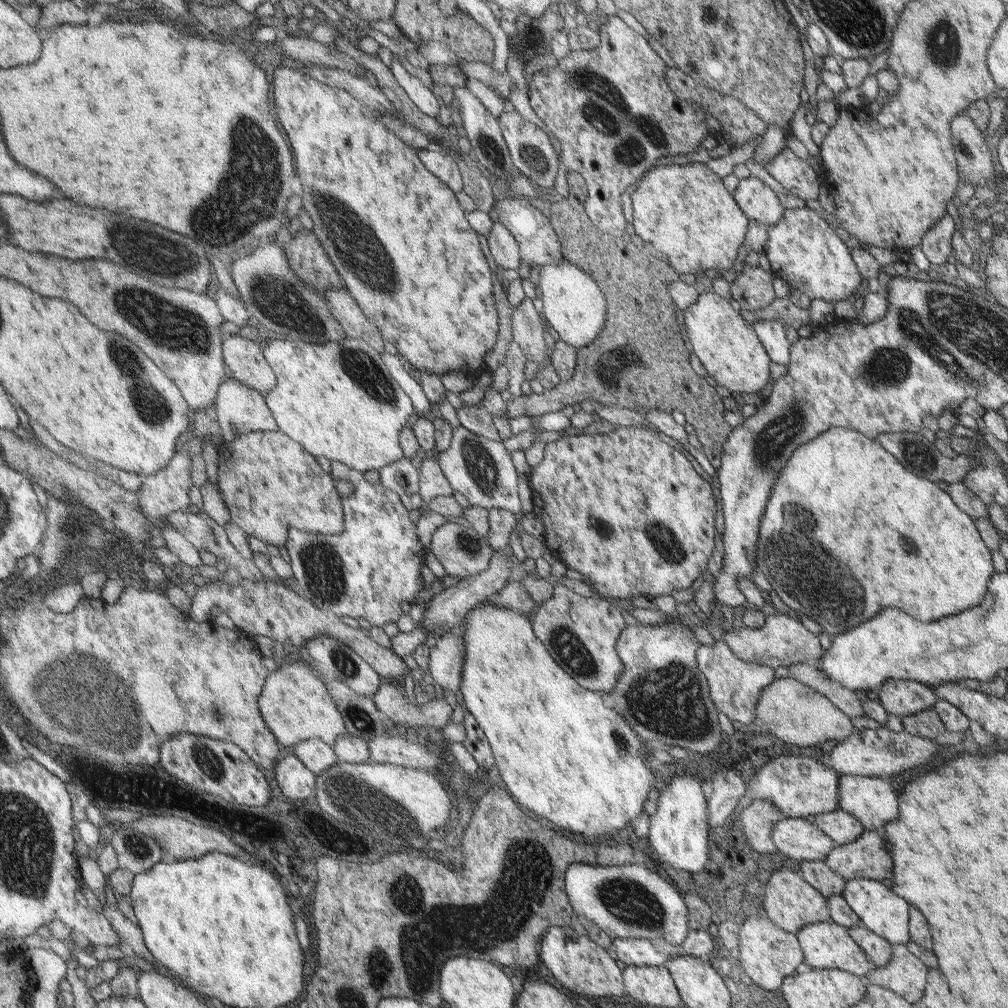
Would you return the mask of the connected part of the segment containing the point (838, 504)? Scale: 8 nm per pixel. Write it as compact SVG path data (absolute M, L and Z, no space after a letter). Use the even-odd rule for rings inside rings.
M829 428L827 432L823 432L813 440L799 446L790 456L786 466L779 472L779 476L771 488L771 495L758 528L757 556L759 570L764 574L767 570L765 580L771 585L773 592L779 596L779 600L796 612L799 617L807 616L813 622L817 622L830 638L833 637L833 634L841 634L849 628L855 628L859 622L873 618L879 610L883 610L887 606L903 608L903 612L907 612L909 616L915 616L917 620L923 620L923 622L939 620L941 616L949 616L949 614L957 614L965 608L973 608L975 604L982 602L983 596L986 596L985 590L989 587L991 572L993 572L989 549L983 544L976 526L973 526L973 522L967 514L957 510L957 506L949 500L949 496L943 490L939 490L935 483L931 484L929 480L903 470L903 466L897 464L897 460L891 454L887 454L877 442L873 442L857 432L843 430L843 428ZM825 556L829 558L829 566L837 568L837 572L825 572ZM857 580L863 590L863 612L861 614L859 614L859 606L857 606L859 604Z

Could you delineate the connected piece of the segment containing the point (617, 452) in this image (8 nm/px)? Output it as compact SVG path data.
M615 426L609 435L563 435L557 441L548 442L544 448L541 462L530 468L530 487L532 492L533 512L535 517L541 516L544 526L544 543L552 556L575 572L579 572L584 582L592 588L596 596L601 598L617 598L632 600L634 597L645 597L654 600L656 596L670 595L673 590L685 590L691 582L705 570L707 560L715 548L715 500L711 494L709 482L705 482L691 466L691 462L677 450L669 446L651 431L640 427Z

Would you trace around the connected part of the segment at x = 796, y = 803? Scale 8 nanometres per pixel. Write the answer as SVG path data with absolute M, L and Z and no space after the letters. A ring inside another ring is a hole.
M779 755L761 766L745 788L753 801L767 801L778 808L784 817L804 819L805 816L821 815L838 808L838 776L830 766L813 757Z

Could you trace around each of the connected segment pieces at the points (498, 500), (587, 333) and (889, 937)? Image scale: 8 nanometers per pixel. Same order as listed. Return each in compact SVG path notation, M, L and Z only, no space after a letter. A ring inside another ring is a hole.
M461 426L454 427L449 448L441 453L434 452L434 457L452 490L462 494L472 508L481 507L486 511L501 509L517 515L517 474L507 450L501 443L501 440L491 442L488 438L473 434Z
M563 258L558 265L539 268L533 280L543 308L543 322L557 332L561 341L578 349L586 347L597 338L606 322L605 300L589 276L585 276Z
M851 879L845 881L845 890L840 894L849 908L855 913L861 924L883 937L891 946L907 945L907 902L899 898L893 890L887 890L883 884L871 882L869 879Z

